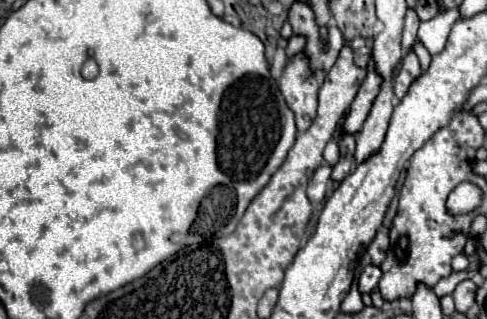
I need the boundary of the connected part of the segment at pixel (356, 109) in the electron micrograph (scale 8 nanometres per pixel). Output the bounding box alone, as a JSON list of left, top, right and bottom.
[340,70,382,134]

